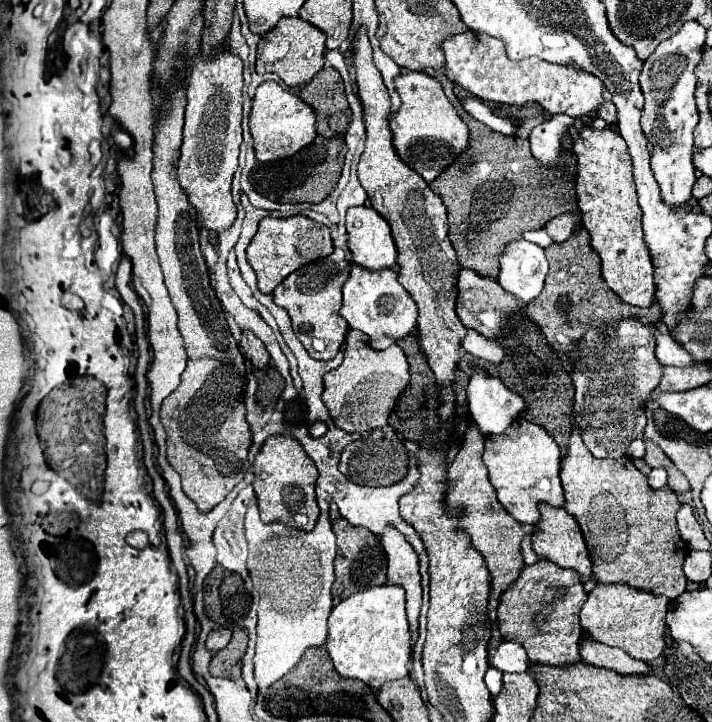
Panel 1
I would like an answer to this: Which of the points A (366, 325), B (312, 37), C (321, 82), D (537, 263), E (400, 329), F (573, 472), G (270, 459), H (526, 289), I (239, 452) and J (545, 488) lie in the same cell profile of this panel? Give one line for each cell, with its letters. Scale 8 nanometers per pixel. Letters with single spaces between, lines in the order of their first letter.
A E
B
C
D H
F
G
I
J

